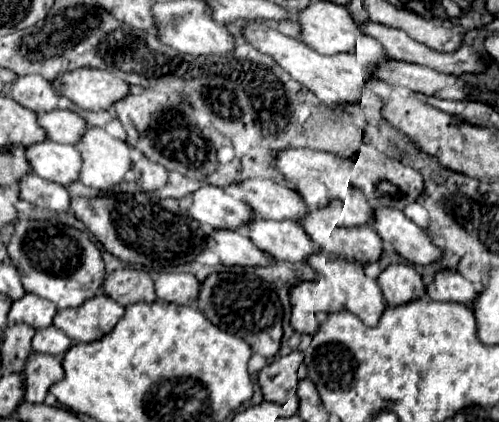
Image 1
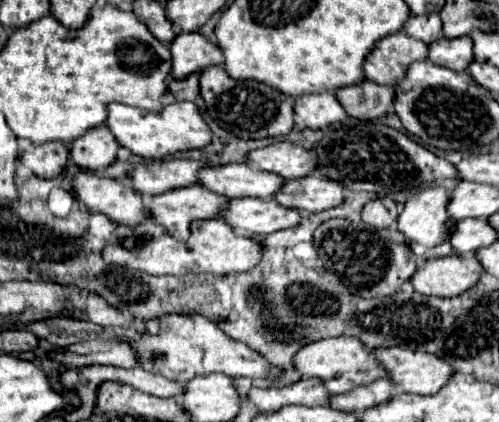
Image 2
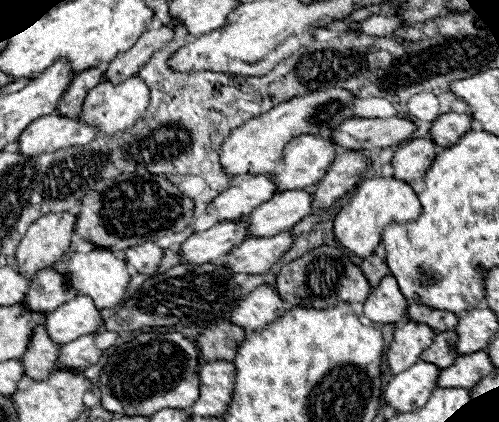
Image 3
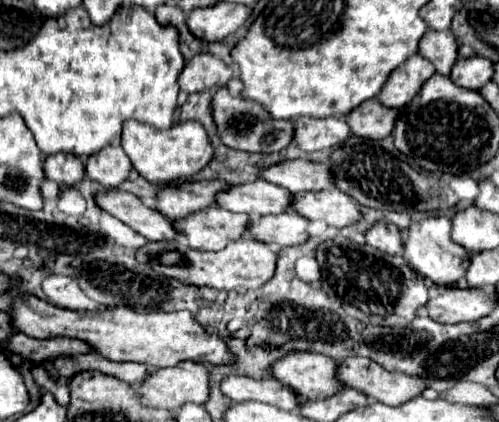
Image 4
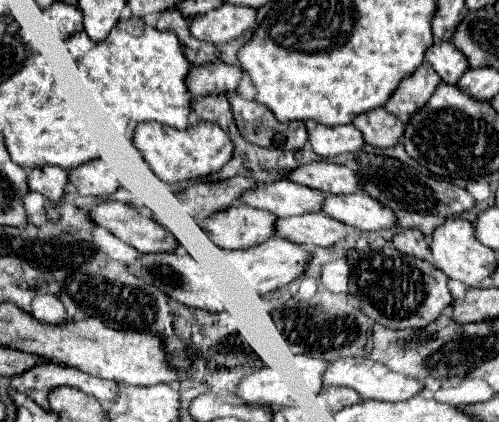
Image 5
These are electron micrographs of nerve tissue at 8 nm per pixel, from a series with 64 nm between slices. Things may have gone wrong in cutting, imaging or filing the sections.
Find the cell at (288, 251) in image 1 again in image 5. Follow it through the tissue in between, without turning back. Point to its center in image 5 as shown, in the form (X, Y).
(288, 199)

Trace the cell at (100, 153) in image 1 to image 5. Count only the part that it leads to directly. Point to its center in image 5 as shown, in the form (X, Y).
(455, 249)

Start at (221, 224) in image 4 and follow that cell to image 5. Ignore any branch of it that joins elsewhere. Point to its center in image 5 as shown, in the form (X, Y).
(238, 228)

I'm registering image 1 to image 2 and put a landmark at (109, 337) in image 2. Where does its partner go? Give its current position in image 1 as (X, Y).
(433, 100)

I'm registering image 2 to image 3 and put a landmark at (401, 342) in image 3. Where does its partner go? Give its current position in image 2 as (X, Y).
(207, 15)

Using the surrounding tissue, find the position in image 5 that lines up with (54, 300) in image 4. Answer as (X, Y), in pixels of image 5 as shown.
(40, 318)

